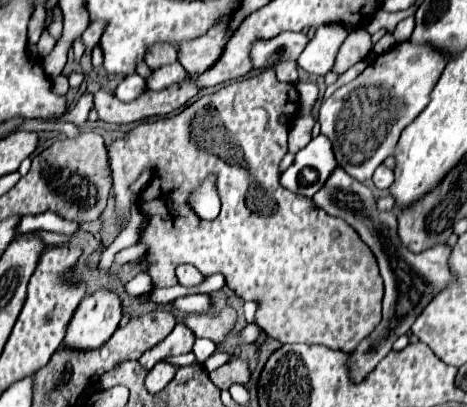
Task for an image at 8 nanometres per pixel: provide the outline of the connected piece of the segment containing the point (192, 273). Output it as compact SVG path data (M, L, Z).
M179 264L175 274L179 278L179 284L187 286L187 288L195 288L195 286L203 284L203 280L205 280L205 276L193 264Z

